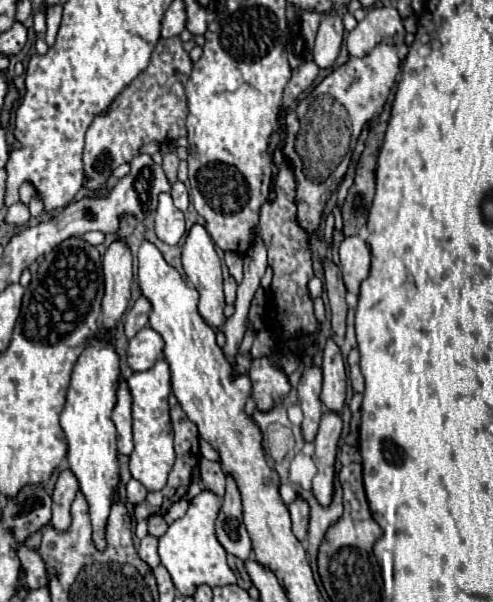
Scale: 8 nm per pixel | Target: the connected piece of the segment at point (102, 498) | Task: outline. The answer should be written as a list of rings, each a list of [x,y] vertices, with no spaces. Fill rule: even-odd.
[[[93,339],[81,353],[67,391],[67,403],[61,413],[61,429],[67,437],[67,469],[75,475],[79,491],[89,503],[89,517],[93,527],[93,545],[103,551],[107,547],[105,527],[113,507],[113,493],[119,485],[119,461],[117,461],[117,431],[111,421],[115,407],[115,389],[119,379],[119,357],[109,339]]]

